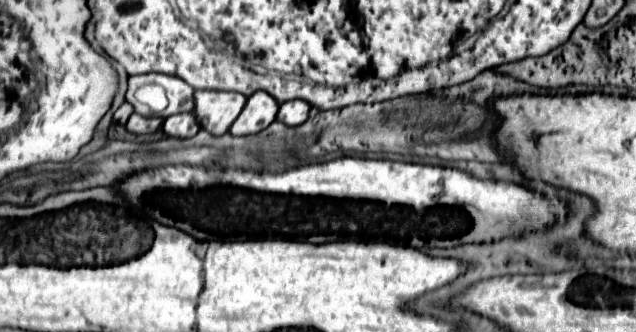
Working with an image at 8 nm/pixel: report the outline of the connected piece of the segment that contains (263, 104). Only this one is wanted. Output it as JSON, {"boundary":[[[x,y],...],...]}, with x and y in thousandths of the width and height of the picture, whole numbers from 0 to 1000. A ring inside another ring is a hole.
{"boundary":[[[399,277],[377,349],[362,380],[365,410],[387,410],[387,404],[406,404],[415,386],[421,386],[437,343],[437,307],[418,283],[418,277]]]}

